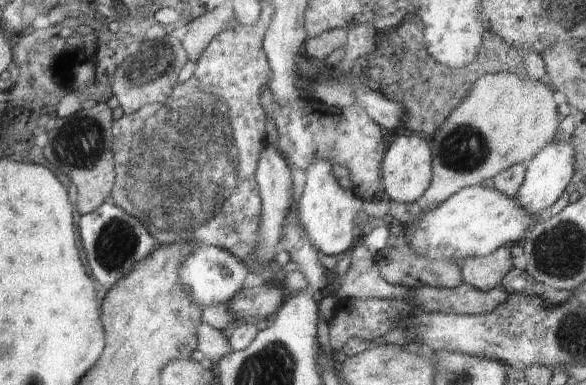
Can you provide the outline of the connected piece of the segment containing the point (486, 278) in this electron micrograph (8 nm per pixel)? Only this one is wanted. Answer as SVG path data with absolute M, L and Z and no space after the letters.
M507 246L499 247L488 257L468 257L461 268L462 279L483 292L495 288L513 268Z

